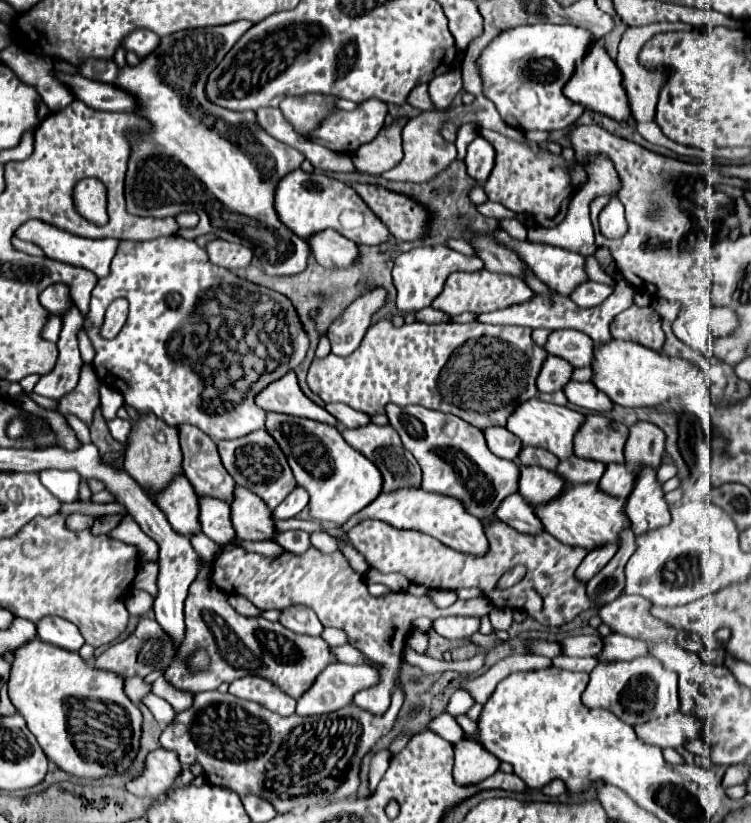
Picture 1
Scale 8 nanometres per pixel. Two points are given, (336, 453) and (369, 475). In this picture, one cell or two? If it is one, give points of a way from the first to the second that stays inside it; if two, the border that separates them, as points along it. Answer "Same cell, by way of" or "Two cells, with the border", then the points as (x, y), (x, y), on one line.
Same cell, by way of (367, 482)

